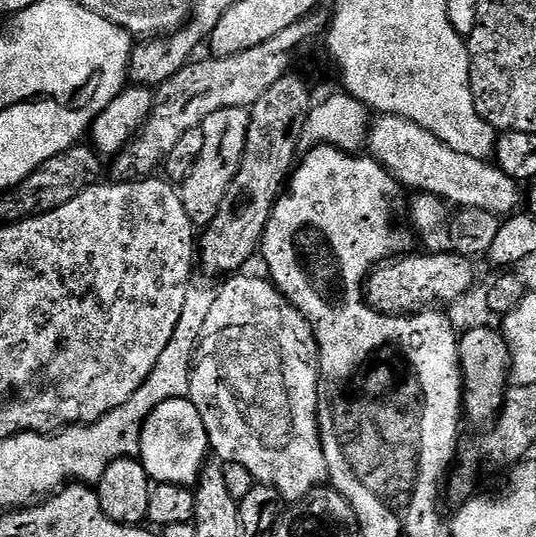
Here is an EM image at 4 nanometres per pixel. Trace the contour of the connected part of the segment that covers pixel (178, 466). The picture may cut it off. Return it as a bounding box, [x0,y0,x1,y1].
[139,398,210,487]

